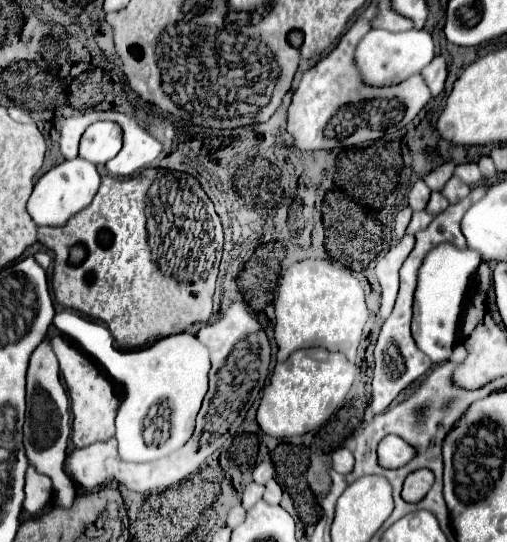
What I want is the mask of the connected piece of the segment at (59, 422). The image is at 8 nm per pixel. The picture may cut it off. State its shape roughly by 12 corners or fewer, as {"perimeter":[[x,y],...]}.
{"perimeter":[[45,339],[27,371],[23,445],[53,479],[63,507],[75,487],[63,471],[69,397]]}

